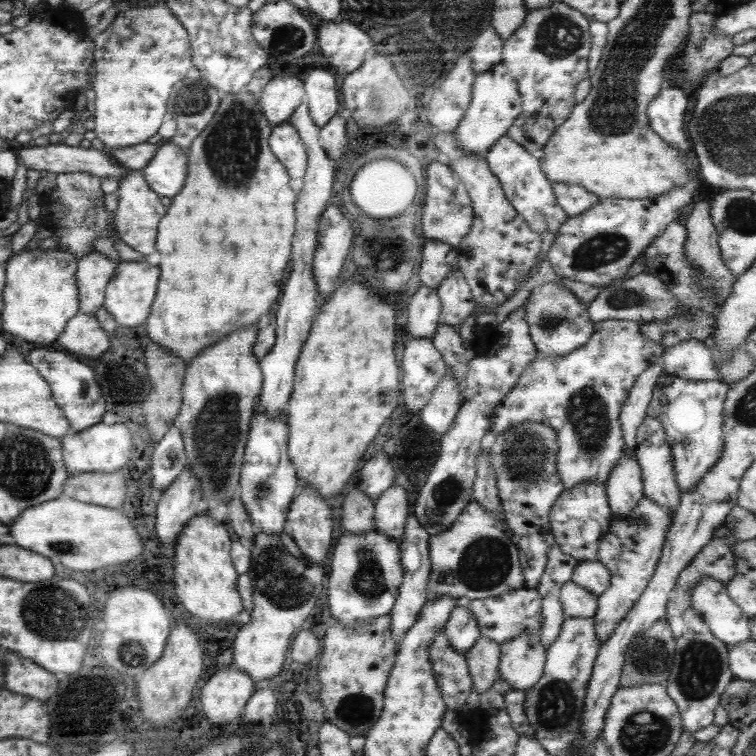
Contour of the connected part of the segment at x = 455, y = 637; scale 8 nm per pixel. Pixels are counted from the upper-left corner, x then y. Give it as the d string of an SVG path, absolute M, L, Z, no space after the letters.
M463 601L452 609L443 631L450 641L450 646L462 654L466 653L481 635L476 618Z

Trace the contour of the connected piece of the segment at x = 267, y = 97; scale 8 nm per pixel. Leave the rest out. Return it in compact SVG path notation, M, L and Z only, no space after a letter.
M303 76L272 77L258 94L258 108L272 127L287 121L294 110L307 102Z

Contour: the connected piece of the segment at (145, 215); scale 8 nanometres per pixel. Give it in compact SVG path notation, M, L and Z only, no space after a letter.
M132 170L128 176L118 181L118 184L118 190L115 192L118 197L118 209L115 211L118 239L136 252L148 256L156 251L157 227L168 208L164 208L161 196L148 186L142 170Z

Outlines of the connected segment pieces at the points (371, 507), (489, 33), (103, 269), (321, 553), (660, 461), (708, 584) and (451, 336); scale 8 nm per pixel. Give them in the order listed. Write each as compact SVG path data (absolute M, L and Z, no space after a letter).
M354 487L342 504L342 524L348 533L363 533L375 528L375 500L360 487Z
M490 25L484 29L466 52L472 59L475 74L490 71L496 63L500 63L503 55L502 48L502 37L494 31L494 27Z
M94 251L77 261L76 281L79 290L79 312L95 315L103 306L105 290L118 263Z
M308 486L300 487L298 496L294 496L290 502L287 514L286 526L284 528L288 536L292 536L300 552L314 564L324 564L330 557L333 550L332 542L332 512L330 502L322 500L322 496L316 492L316 488Z
M647 416L638 427L635 455L640 463L644 497L666 507L670 514L676 513L682 491L676 484L672 447L666 439L666 431L662 423L656 417Z
M702 576L702 580L698 580L698 586L690 592L692 600L690 607L694 607L696 613L704 619L704 622L712 634L722 640L724 644L740 644L746 640L753 640L750 635L749 619L746 618L742 609L728 596L727 588L724 584L720 584L718 580L712 580L710 576Z
M439 323L431 339L444 358L447 368L454 371L458 383L462 384L468 371L468 361L475 358L475 354L466 350L467 346L463 343L459 331L450 324Z

